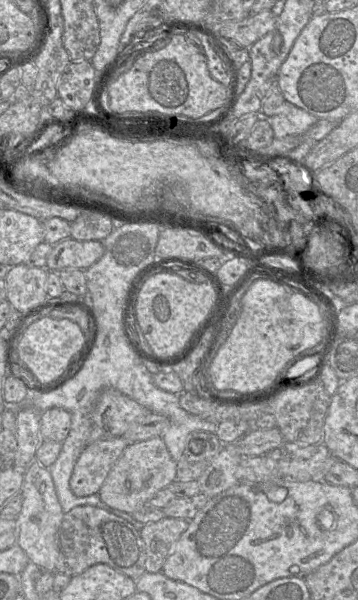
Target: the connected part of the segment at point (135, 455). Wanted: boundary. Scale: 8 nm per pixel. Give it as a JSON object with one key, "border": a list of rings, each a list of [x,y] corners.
{"border":[[[156,436],[145,441],[128,444],[119,458],[111,467],[98,495],[108,506],[132,514],[148,501],[161,489],[167,488],[176,480],[176,462],[172,459],[161,436]]]}

